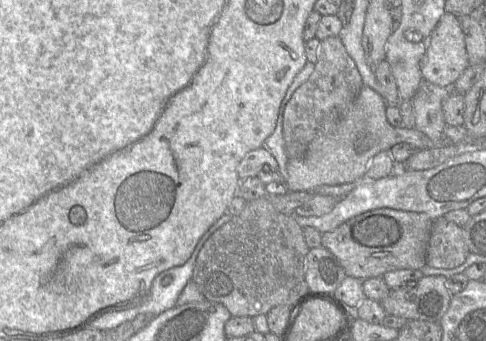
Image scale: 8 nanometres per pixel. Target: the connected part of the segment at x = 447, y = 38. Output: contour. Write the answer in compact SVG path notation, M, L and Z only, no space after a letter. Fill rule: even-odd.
M445 12L429 38L421 64L422 78L451 89L468 65L470 64L459 18Z

